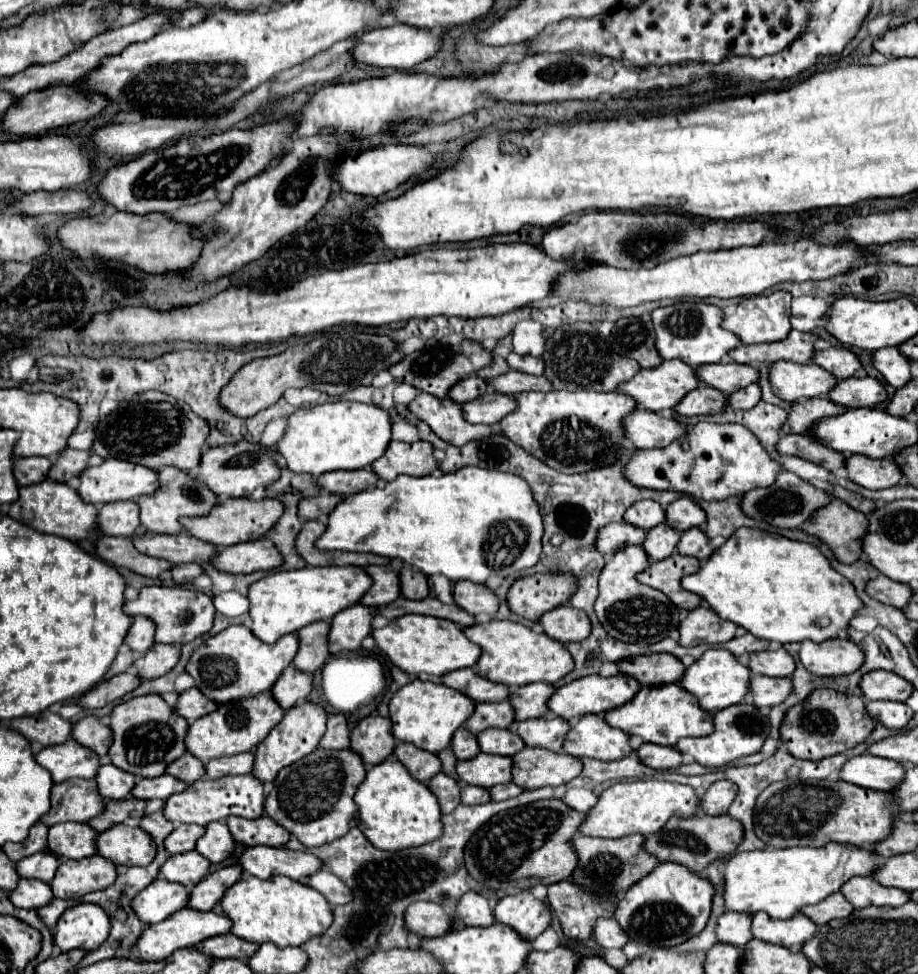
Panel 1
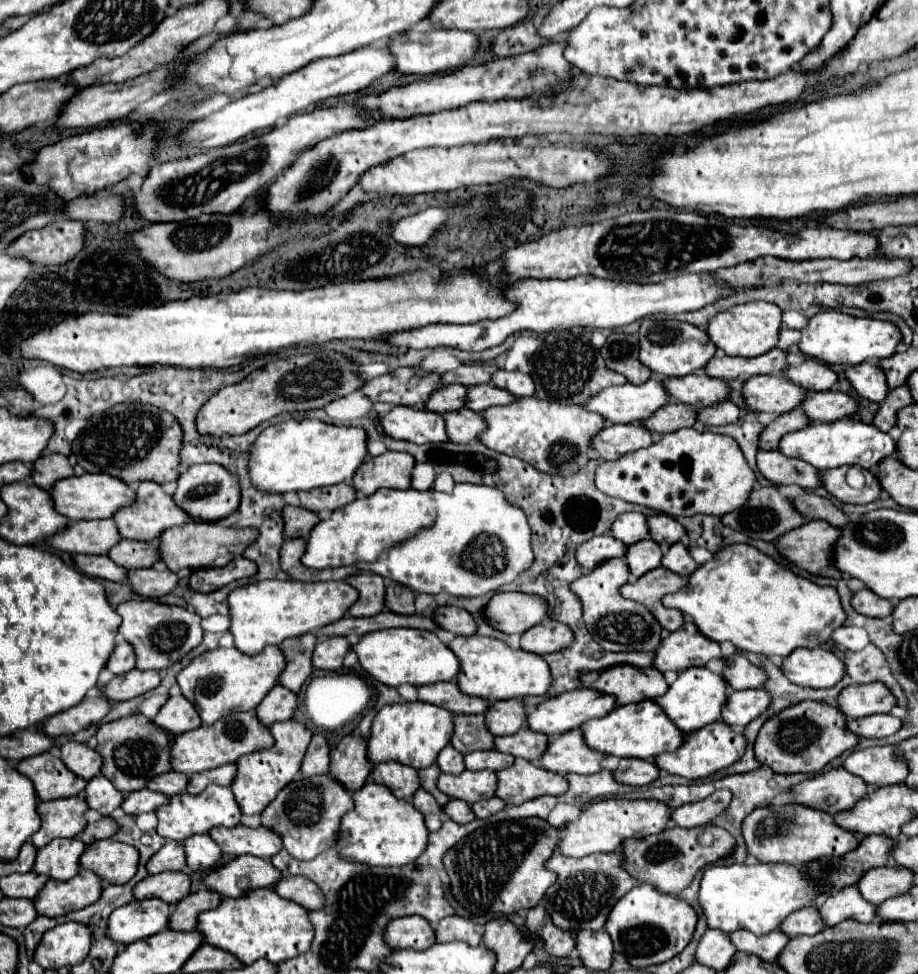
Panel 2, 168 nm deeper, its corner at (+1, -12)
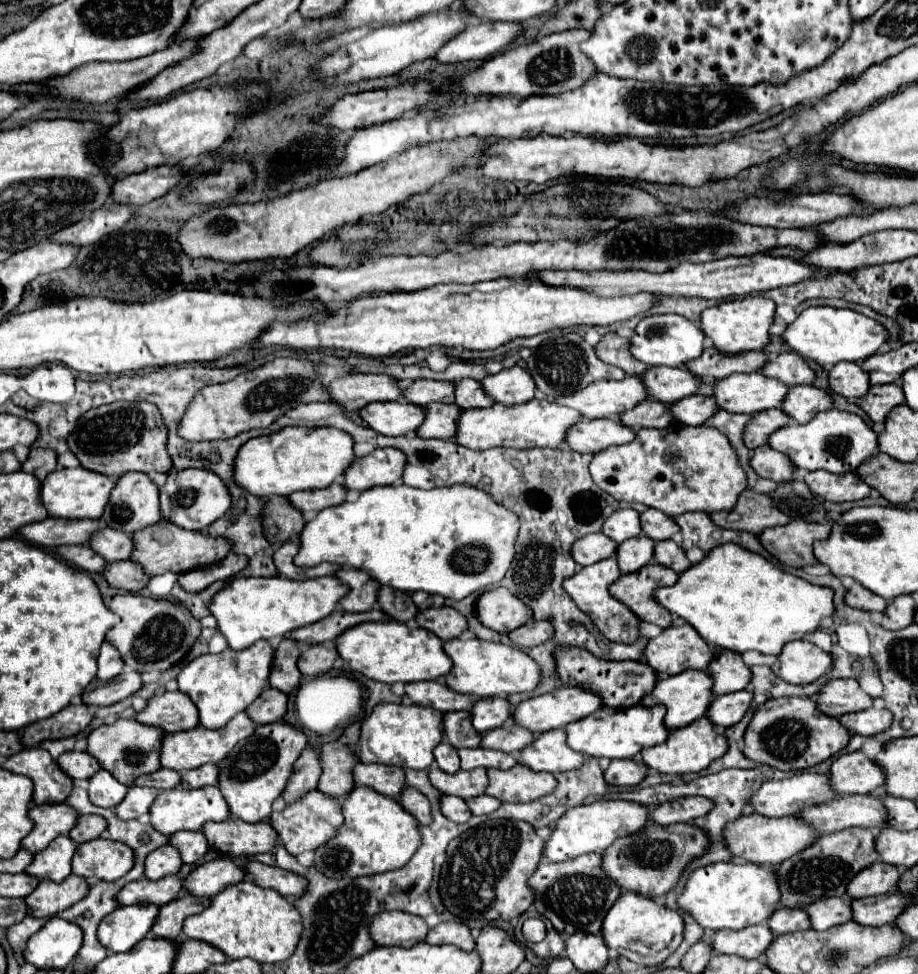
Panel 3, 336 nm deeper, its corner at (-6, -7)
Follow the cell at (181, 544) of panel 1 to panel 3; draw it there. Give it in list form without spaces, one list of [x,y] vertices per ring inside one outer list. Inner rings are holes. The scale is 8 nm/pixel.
[[[108,527],[92,533],[88,545],[92,551],[96,551],[108,563],[128,559],[132,553],[132,539],[128,535],[124,535],[122,531],[108,529]]]

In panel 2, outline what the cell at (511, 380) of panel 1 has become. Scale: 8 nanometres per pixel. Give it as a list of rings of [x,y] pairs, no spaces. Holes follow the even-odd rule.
[[[481,384],[481,386],[471,386],[469,388],[469,398],[467,398],[467,408],[475,410],[475,412],[483,412],[491,406],[501,406],[501,404],[509,404],[515,402],[517,398],[493,384]]]

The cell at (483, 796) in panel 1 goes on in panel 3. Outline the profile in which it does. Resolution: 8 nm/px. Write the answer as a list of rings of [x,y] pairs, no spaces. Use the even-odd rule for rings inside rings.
[[[448,795],[440,797],[440,811],[444,817],[448,817],[454,823],[466,823],[472,817],[472,813],[468,813],[466,801],[460,801],[458,797],[448,797]]]

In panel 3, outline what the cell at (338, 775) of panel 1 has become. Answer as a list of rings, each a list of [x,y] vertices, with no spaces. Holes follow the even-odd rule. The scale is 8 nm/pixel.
[[[314,789],[312,793],[306,793],[300,801],[284,807],[282,811],[274,811],[270,825],[278,833],[284,849],[296,857],[304,851],[314,851],[316,847],[324,845],[324,841],[336,835],[336,829],[342,825],[342,821],[344,817],[340,815],[340,803],[334,797],[324,797],[318,789]]]

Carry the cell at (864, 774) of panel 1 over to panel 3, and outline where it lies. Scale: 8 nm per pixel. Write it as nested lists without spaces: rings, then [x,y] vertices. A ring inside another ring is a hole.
[[[798,773],[782,781],[764,781],[764,785],[748,799],[748,803],[754,807],[754,813],[760,813],[764,817],[786,817],[786,815],[796,815],[800,809],[830,801],[830,799],[836,799],[836,797],[828,793],[828,781],[824,781],[822,773]]]

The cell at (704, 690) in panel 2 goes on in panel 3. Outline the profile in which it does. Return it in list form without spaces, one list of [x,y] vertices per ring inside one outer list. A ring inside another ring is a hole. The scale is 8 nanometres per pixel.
[[[690,669],[690,671],[684,671],[680,675],[658,679],[652,693],[642,697],[640,705],[644,705],[644,707],[652,707],[658,703],[664,705],[666,707],[664,725],[668,725],[668,729],[672,731],[672,729],[678,729],[680,725],[688,725],[688,721],[696,721],[696,717],[704,717],[710,699],[712,699],[712,679],[704,671]]]

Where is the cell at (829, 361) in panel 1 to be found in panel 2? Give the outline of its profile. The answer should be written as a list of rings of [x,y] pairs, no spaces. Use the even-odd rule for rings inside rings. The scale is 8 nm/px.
[[[809,358],[801,366],[789,366],[783,374],[789,376],[795,384],[801,384],[801,388],[809,392],[831,390],[831,386],[837,382],[837,374],[825,362]]]

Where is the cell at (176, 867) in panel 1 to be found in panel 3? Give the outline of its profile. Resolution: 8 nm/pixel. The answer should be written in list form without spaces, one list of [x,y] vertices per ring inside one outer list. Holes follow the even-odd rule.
[[[176,875],[164,877],[160,881],[140,879],[140,881],[124,885],[124,889],[118,893],[118,903],[120,905],[150,903],[150,905],[162,907],[174,901],[180,895],[180,889],[182,889],[182,881]]]

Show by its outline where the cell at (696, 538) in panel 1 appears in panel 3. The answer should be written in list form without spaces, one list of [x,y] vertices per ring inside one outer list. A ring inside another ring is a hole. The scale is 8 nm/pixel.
[[[658,541],[654,545],[654,561],[664,565],[664,567],[670,567],[672,571],[676,573],[682,573],[684,569],[690,567],[688,559],[684,557],[684,551],[680,545],[676,545],[674,541]]]

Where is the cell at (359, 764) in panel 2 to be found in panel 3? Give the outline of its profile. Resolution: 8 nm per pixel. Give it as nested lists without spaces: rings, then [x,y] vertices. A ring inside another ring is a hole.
[[[342,741],[322,745],[320,747],[322,775],[318,781],[318,791],[334,799],[344,799],[344,795],[354,789],[352,765],[356,761],[358,759],[348,751],[348,747]]]

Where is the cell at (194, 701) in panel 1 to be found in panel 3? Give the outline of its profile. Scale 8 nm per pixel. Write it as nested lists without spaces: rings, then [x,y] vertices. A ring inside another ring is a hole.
[[[164,691],[162,695],[154,695],[146,709],[136,713],[134,719],[144,725],[160,727],[164,733],[186,731],[198,725],[196,705],[192,705],[192,699],[180,691]]]

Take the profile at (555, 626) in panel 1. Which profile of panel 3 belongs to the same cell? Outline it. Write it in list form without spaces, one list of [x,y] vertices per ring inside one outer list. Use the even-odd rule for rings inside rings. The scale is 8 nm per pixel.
[[[528,621],[522,627],[508,633],[508,639],[522,649],[536,647],[548,637],[552,637],[552,625],[548,625],[548,621]]]

